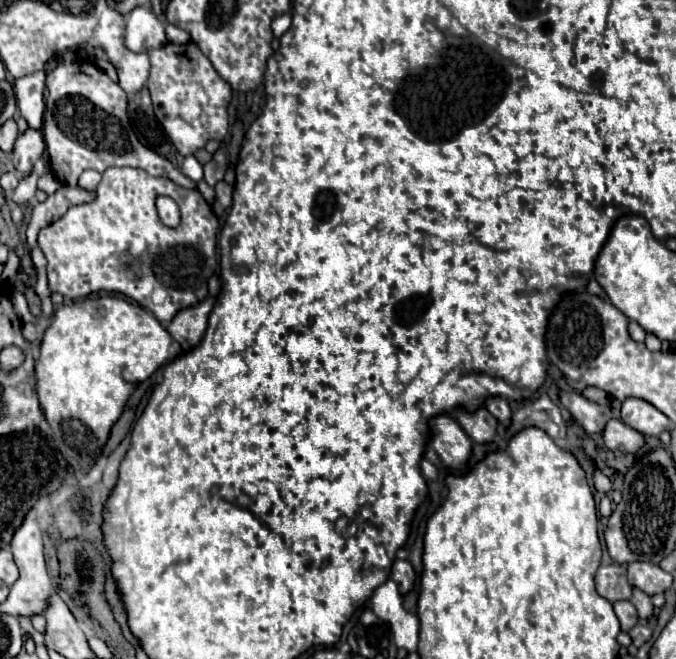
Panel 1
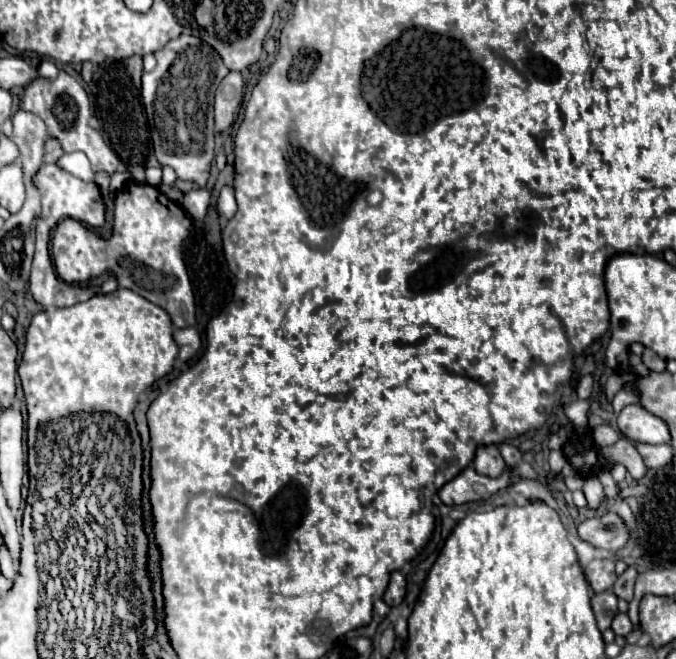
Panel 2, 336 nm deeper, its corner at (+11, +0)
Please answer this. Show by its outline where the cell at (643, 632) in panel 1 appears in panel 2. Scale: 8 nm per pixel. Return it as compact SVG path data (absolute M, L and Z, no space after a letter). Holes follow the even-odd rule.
M619 612L619 614L613 618L611 628L613 628L613 632L615 632L615 634L619 634L619 636L627 636L627 634L633 630L633 624L631 624L631 620L629 620L629 616L627 616L627 614Z

